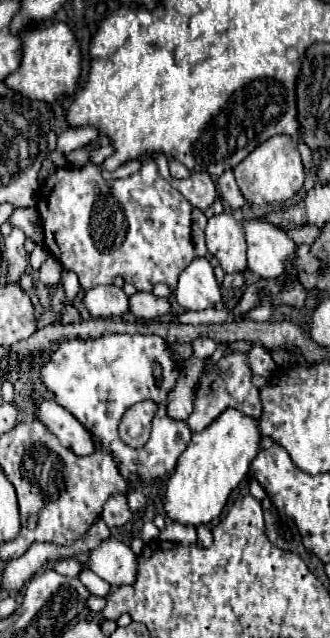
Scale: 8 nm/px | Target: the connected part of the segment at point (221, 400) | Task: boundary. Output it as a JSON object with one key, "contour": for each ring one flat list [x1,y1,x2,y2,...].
{"contour":[[226,353,210,371,202,373,196,389,196,399,194,399,194,411,186,419,186,425,190,431,202,431,206,429,214,419,218,419,228,407,238,409,240,413,246,413,254,419,262,417,262,403,260,403,260,393,252,385,252,371,246,363,246,355,242,353]]}

